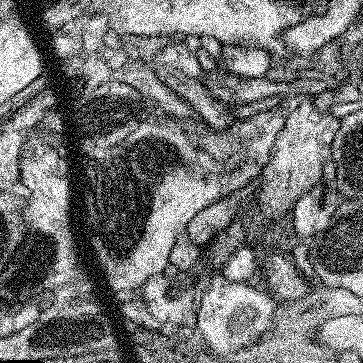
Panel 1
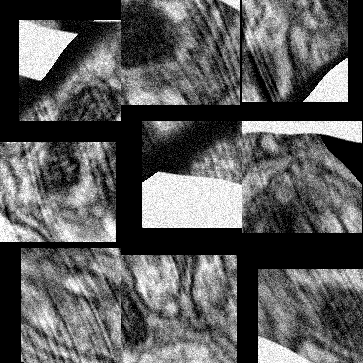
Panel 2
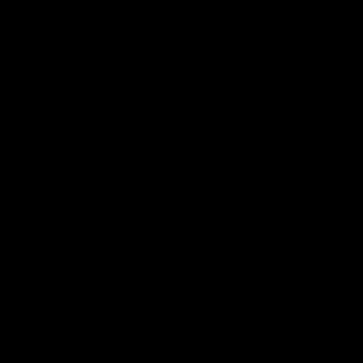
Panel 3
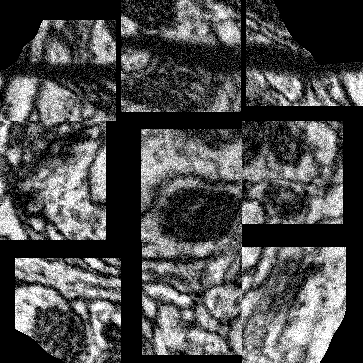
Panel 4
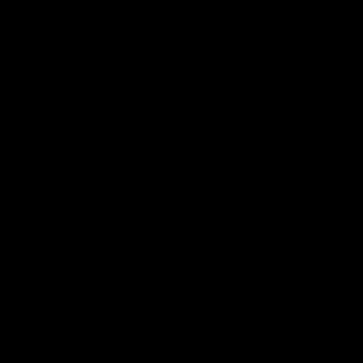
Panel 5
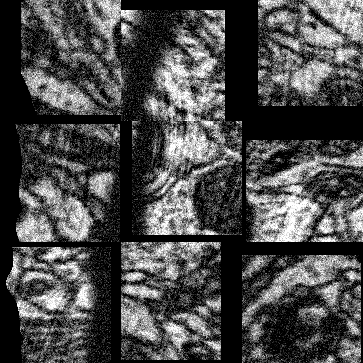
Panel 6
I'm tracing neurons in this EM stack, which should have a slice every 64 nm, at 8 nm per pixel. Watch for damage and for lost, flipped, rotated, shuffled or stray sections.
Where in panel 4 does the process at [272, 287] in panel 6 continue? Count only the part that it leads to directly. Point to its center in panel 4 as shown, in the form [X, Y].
[226, 303]

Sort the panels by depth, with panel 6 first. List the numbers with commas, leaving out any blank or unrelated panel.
6, 2, 4, 1

